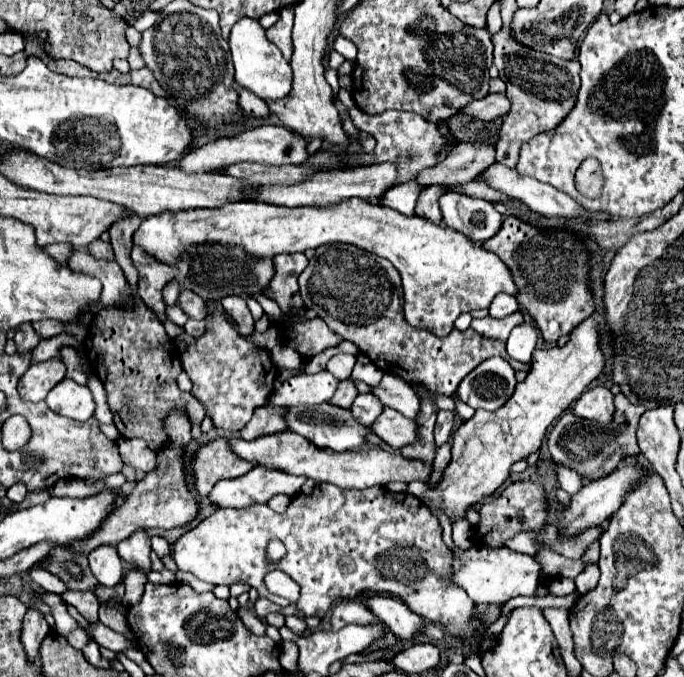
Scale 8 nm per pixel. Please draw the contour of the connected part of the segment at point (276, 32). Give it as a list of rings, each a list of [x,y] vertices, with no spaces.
[[[286,5],[280,11],[280,19],[266,31],[268,39],[281,51],[286,61],[292,59],[292,23],[294,23],[294,5]]]

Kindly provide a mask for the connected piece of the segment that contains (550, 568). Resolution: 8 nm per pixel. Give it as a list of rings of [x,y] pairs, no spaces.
[[[538,543],[538,553],[534,557],[542,565],[542,571],[540,571],[542,585],[548,585],[558,577],[574,579],[584,569],[584,563],[580,559],[568,559],[568,557],[552,551],[544,543]]]

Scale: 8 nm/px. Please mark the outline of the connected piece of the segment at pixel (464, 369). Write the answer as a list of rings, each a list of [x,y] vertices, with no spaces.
[[[346,243],[320,245],[316,255],[318,257],[310,259],[308,267],[298,277],[304,305],[308,305],[308,309],[314,311],[334,333],[356,343],[358,349],[386,373],[394,373],[408,383],[422,383],[434,393],[454,395],[458,383],[476,365],[494,355],[510,361],[514,371],[530,369],[506,353],[506,343],[488,339],[472,327],[466,331],[452,331],[446,337],[436,337],[434,333],[428,333],[428,329],[408,325],[404,321],[400,275],[388,259],[376,257],[368,251],[364,251],[364,257],[356,257],[362,255],[362,251]]]

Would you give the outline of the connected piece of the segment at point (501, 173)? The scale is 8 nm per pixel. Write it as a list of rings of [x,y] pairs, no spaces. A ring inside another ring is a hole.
[[[492,163],[488,169],[484,169],[478,177],[474,177],[476,183],[484,183],[512,199],[518,199],[526,203],[532,211],[544,213],[544,215],[560,215],[560,217],[576,217],[582,213],[582,207],[572,201],[566,193],[560,193],[558,189],[552,189],[546,183],[540,183],[532,177],[516,173],[516,169],[510,169],[500,163]]]

